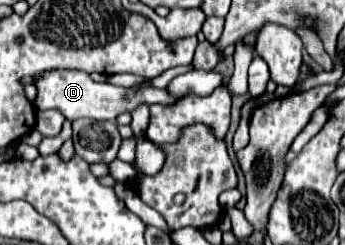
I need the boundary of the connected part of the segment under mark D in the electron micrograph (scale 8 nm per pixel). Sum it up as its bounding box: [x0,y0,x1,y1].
[35,70,177,120]

